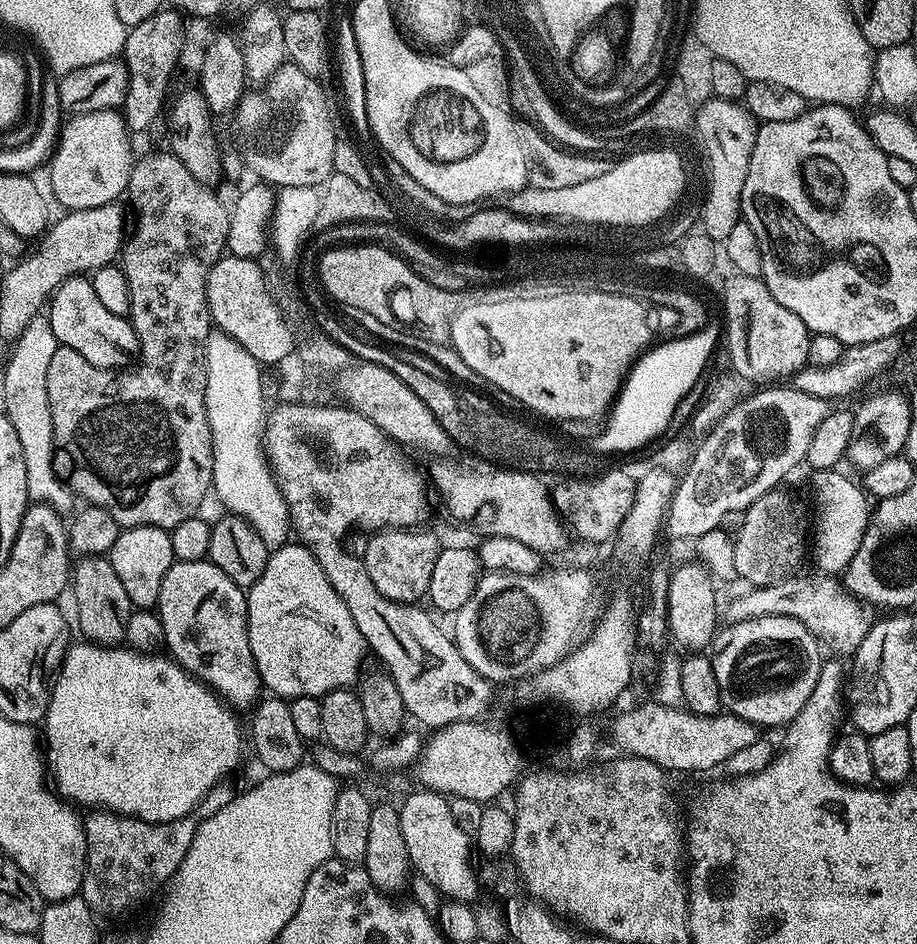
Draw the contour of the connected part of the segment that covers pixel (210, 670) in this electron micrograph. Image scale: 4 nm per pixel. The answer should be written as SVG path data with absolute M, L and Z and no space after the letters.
M176 560L172 563L162 578L158 615L171 659L187 670L189 676L207 685L233 709L251 709L261 699L260 675L254 654L250 654L245 589L226 578L211 560Z

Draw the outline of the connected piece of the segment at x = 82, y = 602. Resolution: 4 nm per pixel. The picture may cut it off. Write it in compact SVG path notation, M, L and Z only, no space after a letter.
M88 556L79 561L80 565L75 565L74 579L70 584L70 596L76 599L76 620L80 623L80 632L85 641L99 644L101 646L116 646L124 640L124 627L128 621L130 613L133 611L130 598L126 594L126 589L118 579L118 574L114 574L114 566L104 556Z

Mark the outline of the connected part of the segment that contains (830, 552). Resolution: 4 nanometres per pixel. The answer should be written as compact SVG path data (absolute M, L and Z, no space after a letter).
M820 470L816 476L816 500L820 503L820 517L814 520L814 556L821 573L840 574L858 554L862 534L866 534L870 515L870 497L859 483L856 484L840 470Z

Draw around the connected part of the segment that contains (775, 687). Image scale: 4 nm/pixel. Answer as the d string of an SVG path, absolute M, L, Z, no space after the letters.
M763 616L753 620L743 620L737 624L729 623L728 628L721 627L716 633L710 648L710 663L712 673L720 687L721 705L729 713L738 718L746 719L750 723L763 729L776 728L791 724L794 717L806 706L810 694L814 694L814 686L820 677L822 663L821 645L802 622L789 616Z

